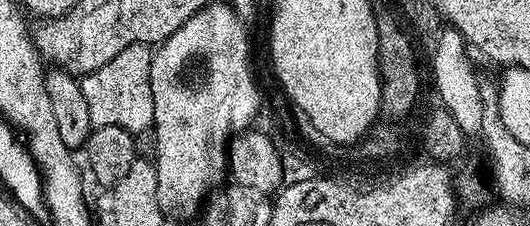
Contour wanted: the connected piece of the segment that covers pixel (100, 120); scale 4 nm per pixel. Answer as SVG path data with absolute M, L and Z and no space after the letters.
M131 45L126 51L118 51L110 63L102 63L102 67L92 73L83 74L80 86L94 127L122 127L134 135L152 129L154 91L151 90L150 63L153 52L151 45Z

